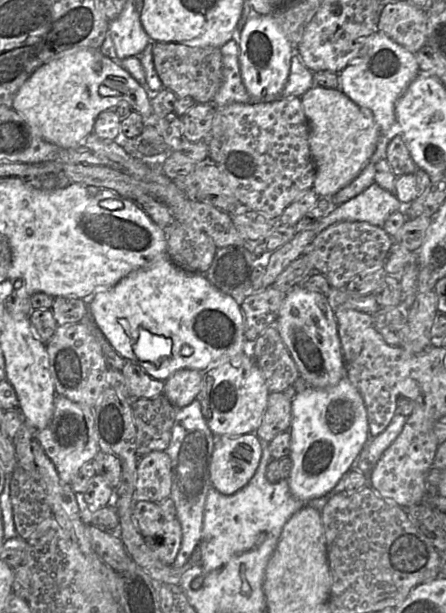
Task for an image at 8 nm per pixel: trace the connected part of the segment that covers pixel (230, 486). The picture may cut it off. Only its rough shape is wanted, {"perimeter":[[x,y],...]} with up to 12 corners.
{"perimeter":[[256,433],[215,437],[213,488],[232,495],[257,470]]}

